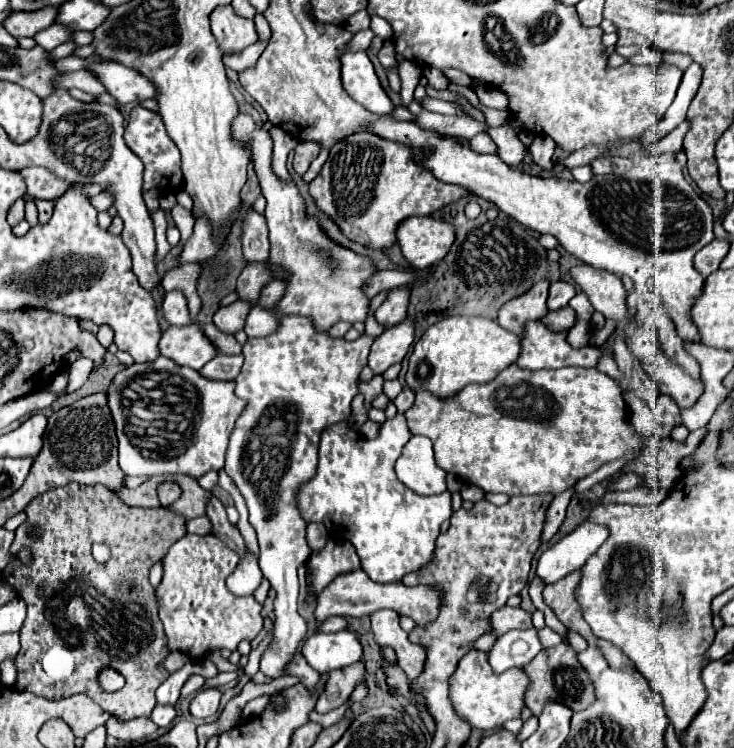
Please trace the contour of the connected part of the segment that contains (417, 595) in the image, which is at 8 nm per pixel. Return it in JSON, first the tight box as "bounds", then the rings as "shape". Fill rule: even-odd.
{"bounds":[315,570,441,632],"shape":[[[353,570],[339,574],[329,582],[317,596],[317,608],[315,608],[315,632],[319,630],[319,624],[325,622],[329,616],[349,616],[349,618],[361,618],[369,616],[375,610],[391,608],[397,614],[407,614],[415,620],[415,624],[431,622],[431,618],[437,618],[437,610],[441,606],[441,594],[437,586],[405,586],[401,582],[397,584],[375,584],[369,582],[367,574],[363,570]]]}

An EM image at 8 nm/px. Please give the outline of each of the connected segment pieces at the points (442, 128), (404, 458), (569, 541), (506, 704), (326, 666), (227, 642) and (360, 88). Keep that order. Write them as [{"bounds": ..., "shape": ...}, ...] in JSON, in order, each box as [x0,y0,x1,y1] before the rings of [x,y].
[{"bounds":[409,100,487,138],"shape":[[[413,100],[409,104],[409,110],[417,116],[417,124],[421,124],[423,128],[431,128],[439,134],[447,134],[447,136],[461,136],[461,138],[473,138],[477,132],[485,132],[487,124],[477,122],[469,116],[443,116],[443,114],[435,114],[435,112],[427,112],[421,108],[421,104],[417,100]]]},{"bounds":[395,436,447,496],"shape":[[[413,436],[411,442],[407,442],[405,450],[395,462],[395,472],[405,486],[421,496],[443,494],[447,490],[447,474],[435,464],[431,442],[425,436]]]},{"bounds":[537,522,609,584],"shape":[[[581,522],[575,532],[565,536],[561,542],[557,542],[553,548],[545,550],[539,558],[537,576],[545,584],[553,584],[567,574],[571,574],[575,568],[583,566],[589,556],[597,552],[597,548],[607,540],[609,530],[603,524],[595,522]]]},{"bounds":[449,650,529,730],"shape":[[[473,650],[465,654],[465,658],[457,666],[457,674],[453,674],[453,682],[449,698],[453,698],[453,706],[457,714],[469,718],[469,724],[479,730],[495,730],[501,728],[503,722],[519,718],[525,708],[525,692],[529,688],[529,678],[523,668],[509,668],[501,674],[493,672],[487,652]]]},{"bounds":[303,632,363,674],"shape":[[[317,632],[303,644],[303,656],[317,672],[327,674],[331,670],[351,666],[363,658],[363,646],[355,632]]]},{"bounds":[157,534,263,658],"shape":[[[185,534],[179,542],[175,542],[169,554],[163,558],[163,580],[157,588],[157,602],[159,602],[159,618],[165,626],[165,634],[169,640],[171,650],[185,652],[191,658],[203,658],[211,648],[227,648],[237,650],[237,644],[243,638],[253,640],[263,628],[263,606],[253,596],[235,596],[227,590],[225,578],[235,570],[239,562],[239,554],[231,550],[221,538],[207,534]]]},{"bounds":[345,52,395,114],"shape":[[[347,52],[345,54],[345,90],[347,94],[365,106],[373,114],[391,114],[395,104],[381,88],[381,82],[373,70],[367,52]]]}]

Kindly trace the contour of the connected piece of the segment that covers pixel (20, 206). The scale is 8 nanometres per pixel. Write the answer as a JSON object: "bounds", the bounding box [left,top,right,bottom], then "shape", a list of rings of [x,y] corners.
{"bounds":[7,198,25,226],"shape":[[[19,198],[19,200],[15,200],[15,202],[11,204],[11,208],[9,208],[9,212],[7,212],[7,222],[9,222],[11,226],[15,226],[15,224],[21,222],[23,218],[25,218],[25,200]]]}

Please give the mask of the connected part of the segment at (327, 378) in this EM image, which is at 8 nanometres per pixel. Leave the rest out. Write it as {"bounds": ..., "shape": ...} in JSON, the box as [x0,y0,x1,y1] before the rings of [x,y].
{"bounds":[225,314,375,678],"shape":[[[277,314],[277,330],[265,338],[249,338],[243,344],[245,364],[237,376],[237,396],[243,396],[249,402],[249,410],[237,420],[237,426],[229,438],[225,470],[233,484],[239,488],[249,510],[249,522],[257,532],[259,540],[259,568],[263,576],[271,582],[275,590],[275,630],[273,640],[261,654],[261,672],[271,678],[287,676],[287,666],[295,658],[301,640],[307,636],[307,622],[297,612],[299,596],[299,578],[297,566],[305,564],[311,556],[311,548],[305,540],[305,526],[299,508],[297,508],[297,490],[301,484],[309,482],[317,474],[317,450],[319,438],[325,428],[337,422],[345,422],[345,416],[351,416],[351,402],[359,394],[359,374],[367,364],[369,348],[375,338],[361,334],[357,340],[347,342],[345,338],[331,338],[329,334],[345,336],[351,328],[349,322],[337,322],[329,332],[319,332],[315,322],[299,314]]]}

